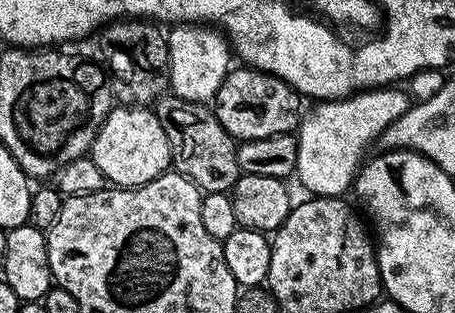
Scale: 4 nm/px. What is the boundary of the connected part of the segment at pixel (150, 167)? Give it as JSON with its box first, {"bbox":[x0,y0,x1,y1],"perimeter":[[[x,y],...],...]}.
{"bbox":[91,104,171,188],"perimeter":[[[137,104],[124,105],[118,105],[107,115],[91,151],[91,157],[95,164],[99,164],[99,172],[103,172],[106,183],[117,188],[147,184],[166,173],[171,166],[167,132],[163,132],[163,124],[159,124],[156,113]]]}

